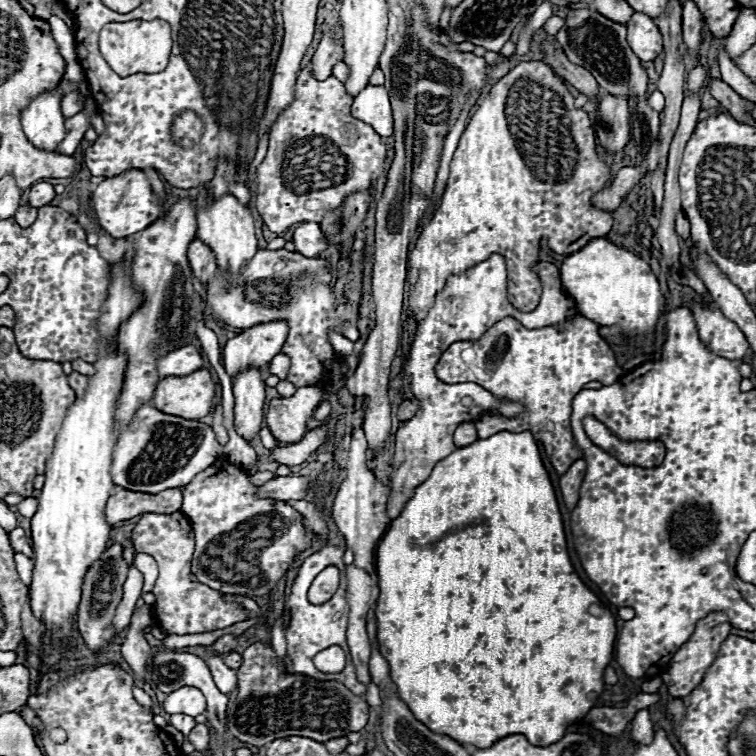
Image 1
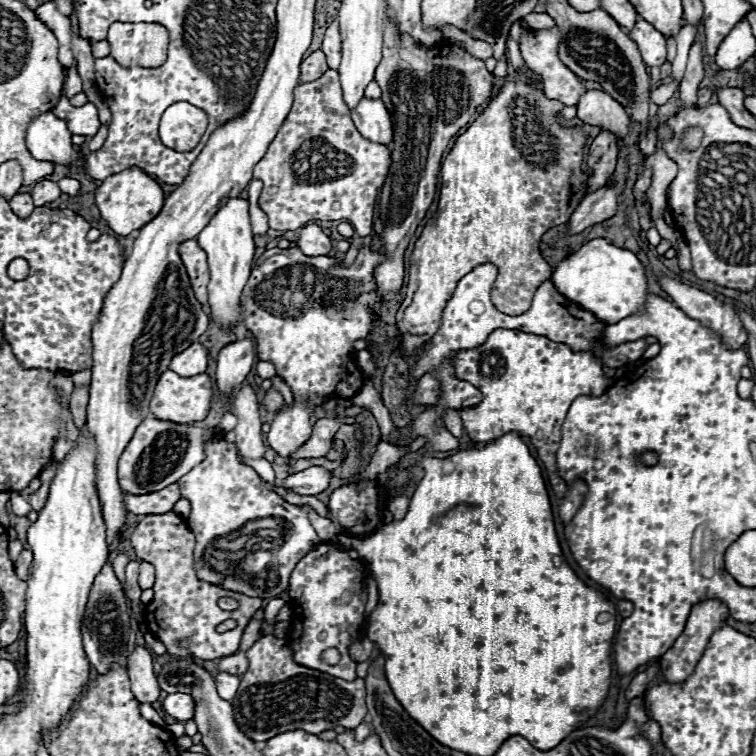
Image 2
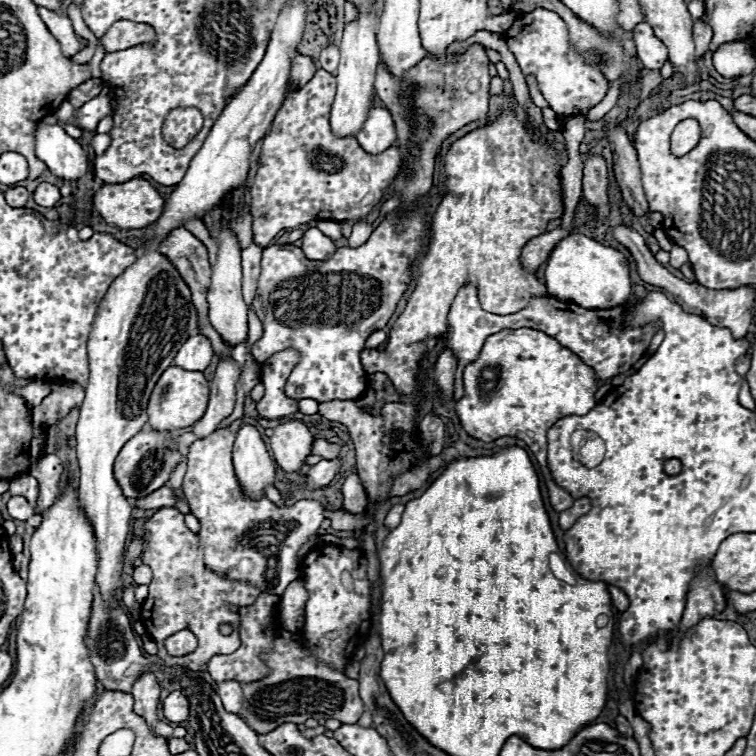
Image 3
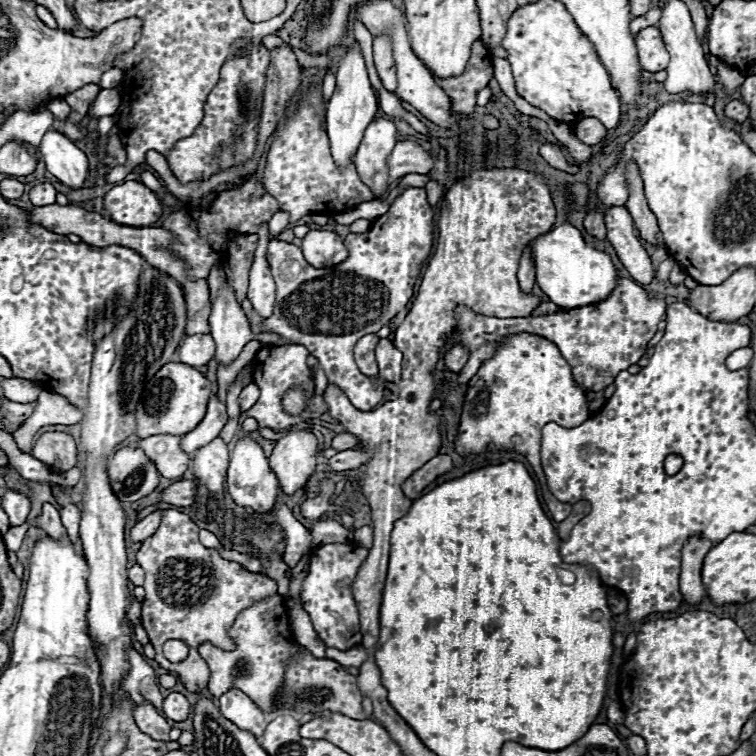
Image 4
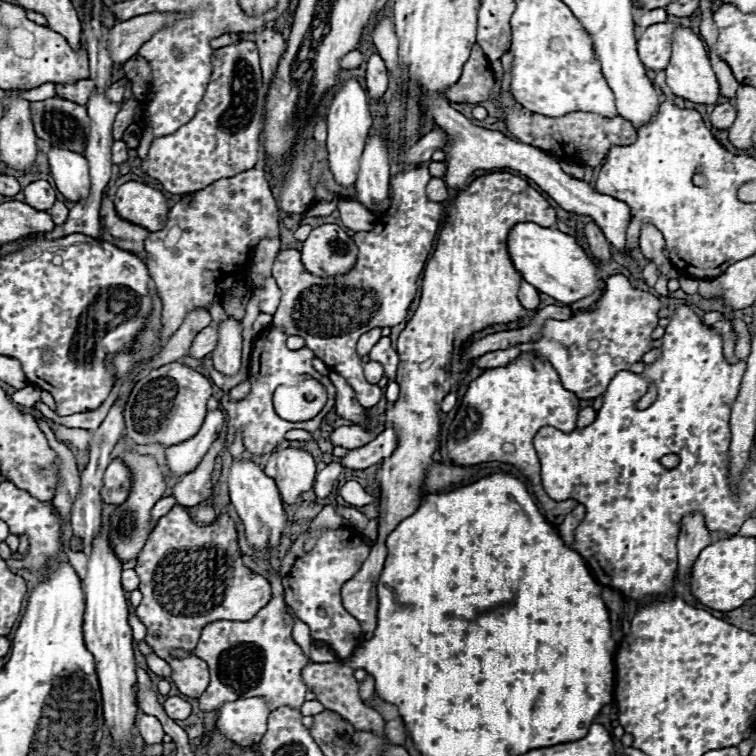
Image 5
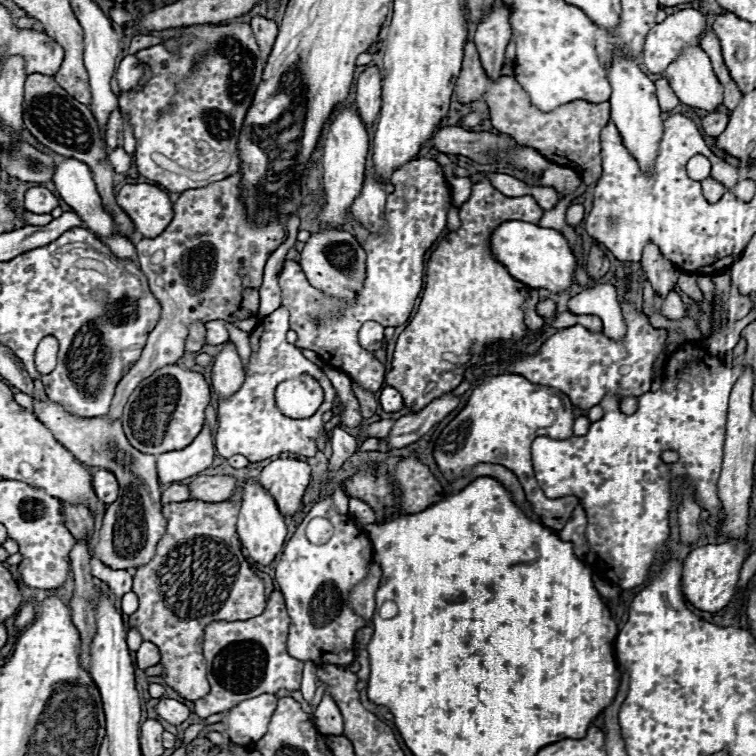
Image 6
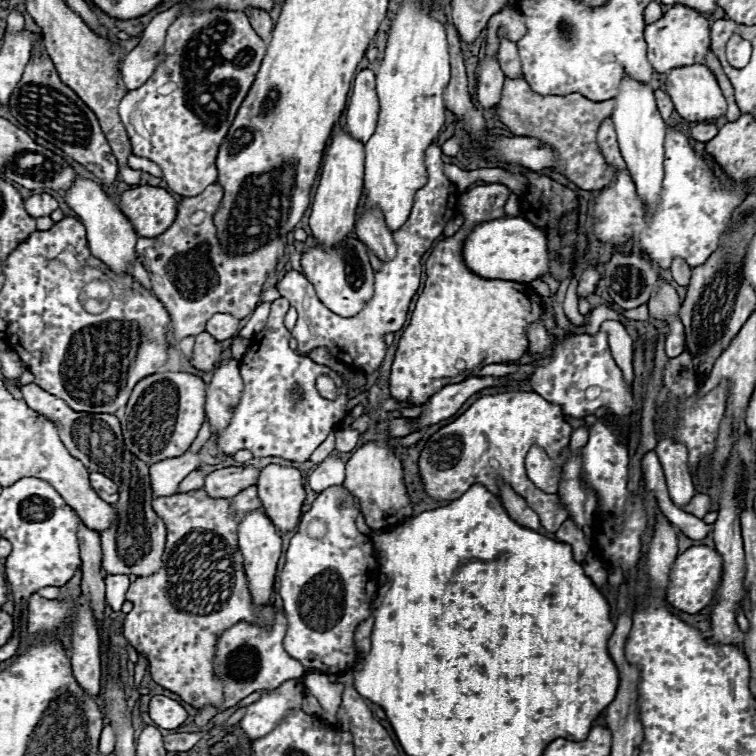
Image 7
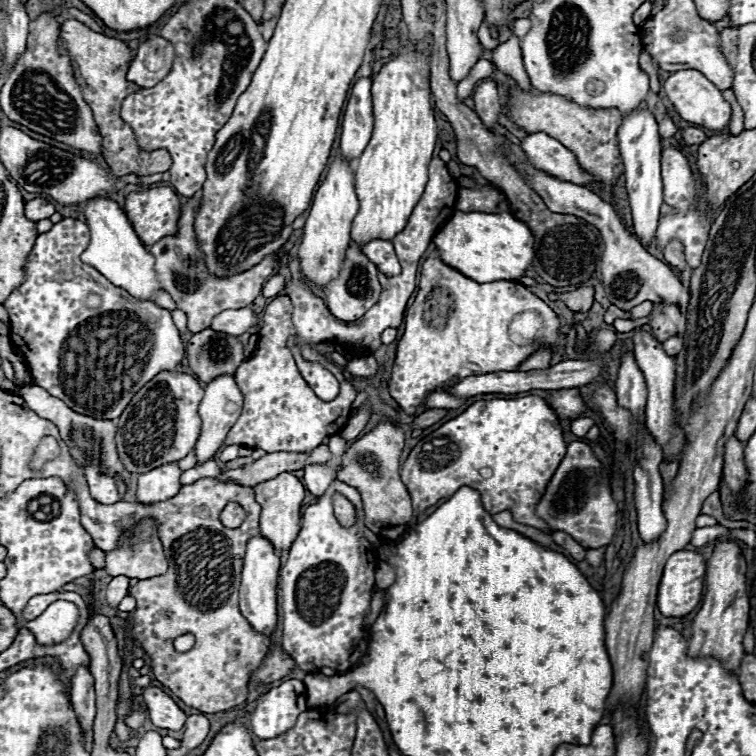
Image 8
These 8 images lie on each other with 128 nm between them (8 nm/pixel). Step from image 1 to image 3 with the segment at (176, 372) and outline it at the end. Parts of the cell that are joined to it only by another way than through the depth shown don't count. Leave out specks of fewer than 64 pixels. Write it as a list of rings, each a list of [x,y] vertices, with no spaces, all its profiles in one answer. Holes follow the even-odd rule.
[[[192,336],[188,342],[178,350],[174,358],[174,366],[180,366],[182,370],[190,372],[204,372],[214,356],[214,350],[210,346],[210,340],[206,336]]]

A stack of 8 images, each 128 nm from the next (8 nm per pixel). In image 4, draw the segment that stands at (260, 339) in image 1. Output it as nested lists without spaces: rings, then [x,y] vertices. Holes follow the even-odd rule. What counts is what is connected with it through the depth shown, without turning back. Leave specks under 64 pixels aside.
[[[212,394],[204,420],[194,430],[190,430],[188,434],[182,436],[182,442],[180,442],[182,450],[186,454],[192,454],[200,446],[206,446],[208,442],[212,442],[214,438],[218,438],[218,434],[222,432],[222,428],[224,428],[226,422],[228,422],[226,402],[222,402],[218,398],[218,394]]]

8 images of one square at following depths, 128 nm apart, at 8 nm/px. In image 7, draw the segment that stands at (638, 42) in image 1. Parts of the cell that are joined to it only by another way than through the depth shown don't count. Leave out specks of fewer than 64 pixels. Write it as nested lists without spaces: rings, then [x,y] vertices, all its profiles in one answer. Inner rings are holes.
[[[674,4],[668,12],[664,12],[664,16],[658,22],[646,26],[644,38],[648,42],[648,58],[652,68],[656,72],[670,72],[672,68],[688,66],[694,62],[704,64],[706,52],[710,48],[710,24],[694,8]]]

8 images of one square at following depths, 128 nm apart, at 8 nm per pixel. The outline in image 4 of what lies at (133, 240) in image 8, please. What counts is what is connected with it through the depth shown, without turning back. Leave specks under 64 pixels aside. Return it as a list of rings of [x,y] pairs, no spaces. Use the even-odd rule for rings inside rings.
[[[48,130],[38,150],[48,172],[54,174],[62,184],[72,188],[80,188],[84,184],[88,176],[88,158],[70,138],[58,130]]]

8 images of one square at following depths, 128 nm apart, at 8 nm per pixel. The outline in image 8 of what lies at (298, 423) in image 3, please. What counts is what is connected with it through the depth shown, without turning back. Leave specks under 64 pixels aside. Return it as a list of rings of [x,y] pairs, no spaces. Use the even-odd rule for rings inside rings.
[[[284,472],[284,474],[278,474],[276,478],[270,478],[266,482],[256,484],[254,486],[254,492],[256,492],[256,500],[262,506],[260,534],[266,536],[274,544],[274,548],[278,552],[288,550],[290,544],[294,542],[294,538],[300,532],[300,506],[302,506],[302,500],[306,496],[304,484],[294,474]]]

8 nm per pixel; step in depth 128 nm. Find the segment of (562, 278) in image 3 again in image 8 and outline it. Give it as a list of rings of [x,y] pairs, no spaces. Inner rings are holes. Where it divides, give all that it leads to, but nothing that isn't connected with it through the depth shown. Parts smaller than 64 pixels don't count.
[[[454,212],[454,216],[438,230],[434,244],[440,250],[440,258],[468,276],[474,282],[496,282],[496,280],[518,280],[530,270],[532,230],[512,214],[484,214],[484,212]]]

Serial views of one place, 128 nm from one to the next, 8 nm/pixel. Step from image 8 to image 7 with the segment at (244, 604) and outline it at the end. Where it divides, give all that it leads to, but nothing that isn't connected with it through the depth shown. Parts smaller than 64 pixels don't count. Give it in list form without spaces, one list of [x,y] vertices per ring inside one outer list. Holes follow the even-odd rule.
[[[262,508],[252,510],[248,514],[244,514],[240,526],[238,526],[238,542],[240,542],[240,552],[244,556],[244,570],[250,582],[250,592],[252,592],[252,602],[256,606],[264,606],[270,600],[272,594],[272,586],[274,586],[274,572],[276,572],[276,564],[280,558],[280,550],[282,550],[282,538],[276,530],[276,526],[272,524],[272,520],[266,516],[266,512]]]

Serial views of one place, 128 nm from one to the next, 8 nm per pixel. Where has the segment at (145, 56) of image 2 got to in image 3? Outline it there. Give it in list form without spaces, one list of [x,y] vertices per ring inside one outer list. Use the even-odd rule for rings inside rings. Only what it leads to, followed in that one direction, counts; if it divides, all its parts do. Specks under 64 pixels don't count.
[[[118,20],[110,26],[106,36],[100,40],[106,52],[118,52],[140,44],[156,42],[156,32],[148,24],[136,24],[130,20]]]

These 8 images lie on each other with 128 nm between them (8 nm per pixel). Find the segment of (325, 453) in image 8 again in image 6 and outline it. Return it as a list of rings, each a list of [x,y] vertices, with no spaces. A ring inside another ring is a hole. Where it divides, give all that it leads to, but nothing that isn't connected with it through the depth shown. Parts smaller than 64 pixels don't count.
[[[197,475],[188,484],[190,488],[190,500],[202,500],[202,502],[224,502],[228,500],[236,488],[238,480],[232,476]]]

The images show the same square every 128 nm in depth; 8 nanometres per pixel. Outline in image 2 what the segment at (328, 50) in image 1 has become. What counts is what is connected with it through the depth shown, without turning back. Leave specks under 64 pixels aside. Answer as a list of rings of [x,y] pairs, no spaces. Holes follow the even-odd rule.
[[[316,50],[306,60],[302,60],[302,64],[300,64],[300,82],[312,82],[312,80],[320,78],[320,74],[324,74],[324,70],[328,70],[326,56],[324,56],[322,50]]]

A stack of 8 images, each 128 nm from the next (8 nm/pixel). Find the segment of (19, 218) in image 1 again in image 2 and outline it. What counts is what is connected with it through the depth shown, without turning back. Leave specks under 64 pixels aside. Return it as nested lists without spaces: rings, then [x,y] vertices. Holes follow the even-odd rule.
[[[16,194],[8,204],[12,206],[14,214],[20,214],[20,218],[28,218],[28,214],[32,214],[34,210],[30,194]]]

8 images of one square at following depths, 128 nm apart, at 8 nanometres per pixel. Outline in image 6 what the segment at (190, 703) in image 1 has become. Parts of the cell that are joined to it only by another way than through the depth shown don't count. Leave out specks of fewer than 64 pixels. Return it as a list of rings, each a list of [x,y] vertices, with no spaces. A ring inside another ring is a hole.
[[[162,698],[162,700],[158,702],[158,706],[156,706],[156,712],[158,712],[166,722],[170,722],[170,724],[174,724],[174,726],[182,724],[182,722],[188,718],[188,714],[190,714],[190,710],[188,710],[186,704],[182,704],[182,702],[178,702],[178,700],[172,700],[172,698]]]

